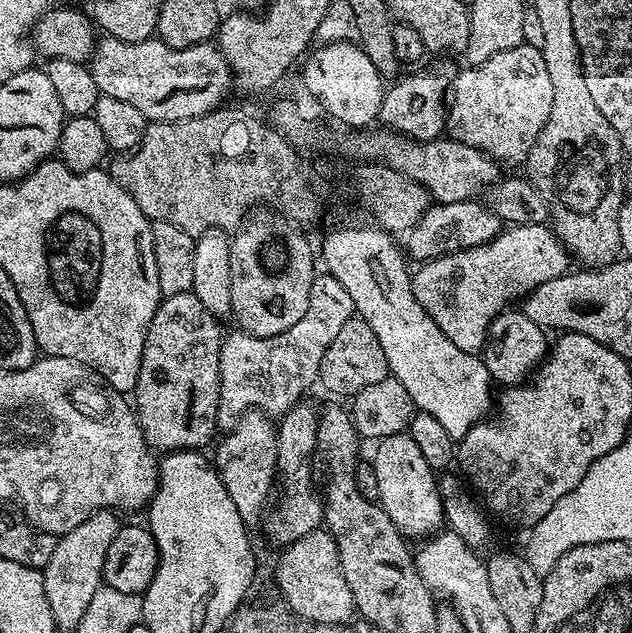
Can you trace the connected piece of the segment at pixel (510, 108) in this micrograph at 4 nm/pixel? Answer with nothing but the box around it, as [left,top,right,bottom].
[447,42,552,162]

